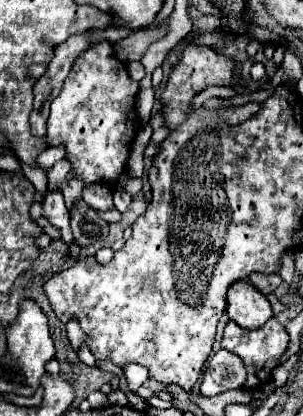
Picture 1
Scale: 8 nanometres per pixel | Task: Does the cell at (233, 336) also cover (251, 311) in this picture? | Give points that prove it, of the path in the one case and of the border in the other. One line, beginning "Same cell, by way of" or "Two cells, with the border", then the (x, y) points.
Two cells, with the border (231, 321), (237, 322), (243, 328), (255, 329), (263, 326), (271, 318), (274, 318)

